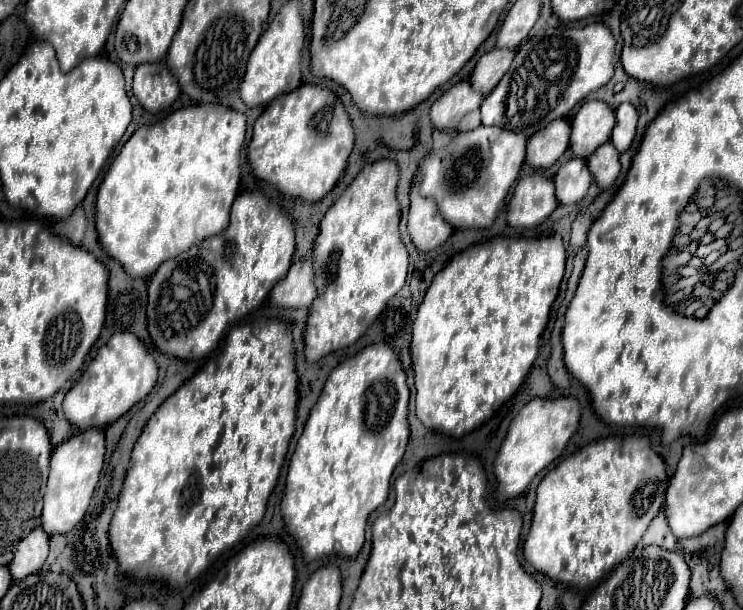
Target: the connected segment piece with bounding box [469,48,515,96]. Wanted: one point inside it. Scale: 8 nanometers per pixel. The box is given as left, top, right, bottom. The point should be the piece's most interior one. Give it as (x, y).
(489, 70)

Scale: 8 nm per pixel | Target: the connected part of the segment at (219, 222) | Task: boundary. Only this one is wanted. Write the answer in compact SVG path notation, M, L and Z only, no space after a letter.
M195 104L179 108L165 120L141 126L109 166L99 192L95 228L103 250L133 278L151 278L161 262L189 250L189 246L221 234L229 224L229 210L239 190L241 146L245 140L245 114L221 104Z

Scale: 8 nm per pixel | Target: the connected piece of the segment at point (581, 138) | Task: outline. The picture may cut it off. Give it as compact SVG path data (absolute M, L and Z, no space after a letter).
M587 100L571 122L571 150L575 156L589 158L593 150L609 142L615 126L615 112L601 100Z

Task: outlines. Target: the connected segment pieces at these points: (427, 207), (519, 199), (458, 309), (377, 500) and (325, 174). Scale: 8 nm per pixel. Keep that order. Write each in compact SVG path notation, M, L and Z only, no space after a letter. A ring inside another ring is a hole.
M417 190L411 192L407 230L419 252L431 252L439 248L453 232L453 228L437 212L433 198L421 198Z
M533 174L519 180L509 202L507 222L513 228L535 228L557 208L553 180Z
M547 236L547 238L491 238L483 244L475 244L455 256L431 282L421 306L417 308L415 324L413 324L413 340L411 340L411 360L415 370L415 388L417 388L417 418L433 430L451 434L451 436L463 436L471 432L473 428L481 426L485 420L489 420L523 384L525 376L531 370L531 364L537 358L539 352L539 336L547 326L551 304L557 298L559 284L565 274L565 248L559 236Z
M387 344L365 346L333 368L289 462L281 514L303 560L335 552L357 558L365 544L367 518L389 496L391 474L409 442L409 388L395 350Z
M303 84L297 90L275 98L257 118L253 138L247 146L247 160L253 174L259 180L275 186L281 194L299 198L303 202L317 202L331 192L339 176L345 172L351 150L353 128L341 100L327 88ZM321 106L333 108L321 110ZM319 130L327 132L321 134Z

